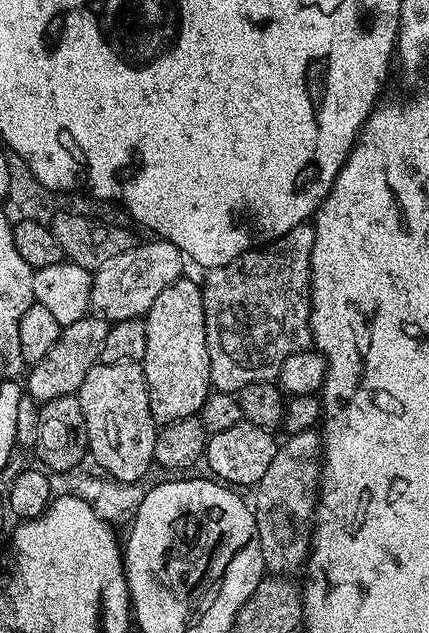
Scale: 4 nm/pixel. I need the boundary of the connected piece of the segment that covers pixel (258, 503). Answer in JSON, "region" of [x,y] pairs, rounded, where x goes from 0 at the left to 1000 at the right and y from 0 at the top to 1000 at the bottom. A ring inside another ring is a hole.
{"region":[[[739,679],[667,687],[634,722],[634,735],[590,771],[587,806],[606,842],[606,874],[632,908],[674,910],[716,888],[727,850],[727,821],[741,801],[751,755],[751,690]]]}

